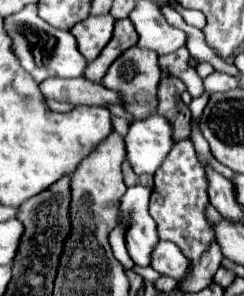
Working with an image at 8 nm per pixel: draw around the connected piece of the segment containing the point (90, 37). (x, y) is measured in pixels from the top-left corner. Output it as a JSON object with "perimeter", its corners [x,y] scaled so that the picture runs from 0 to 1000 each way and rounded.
{"perimeter":[[[361,54],[352,68],[320,74],[287,108],[320,135],[320,169],[352,196],[352,209],[377,209],[402,196],[418,162],[459,128],[467,61],[459,54]]]}

